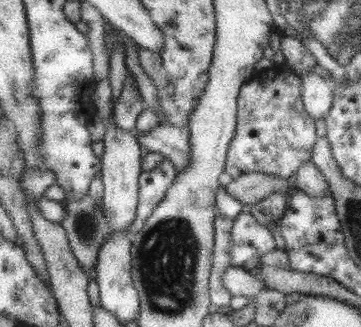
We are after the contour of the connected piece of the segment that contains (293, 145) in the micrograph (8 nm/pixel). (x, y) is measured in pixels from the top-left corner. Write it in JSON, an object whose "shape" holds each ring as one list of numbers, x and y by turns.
{"shape":[[275,66,271,70,255,72,245,81,237,96,235,134,229,143,223,172,231,178,251,172,263,172,287,179,298,170,302,162,310,161,317,136,313,118,308,116,303,107,300,83,300,77,286,66]]}

